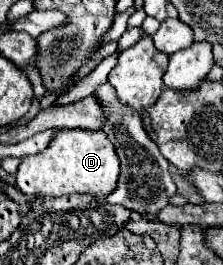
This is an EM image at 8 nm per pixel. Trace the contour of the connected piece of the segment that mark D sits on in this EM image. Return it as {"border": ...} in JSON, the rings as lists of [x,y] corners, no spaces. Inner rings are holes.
{"border":[[[57,130],[49,148],[35,156],[25,156],[17,170],[17,188],[27,196],[67,196],[87,194],[109,196],[119,178],[119,158],[107,136],[99,130]]]}

